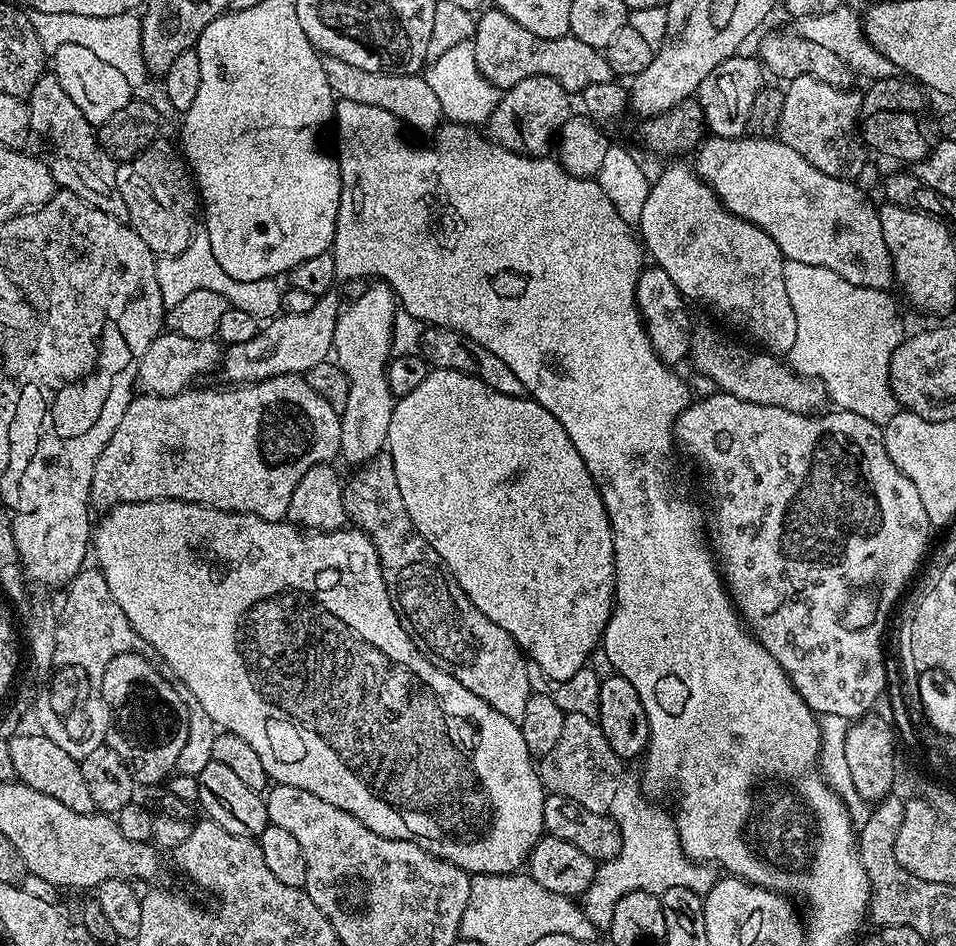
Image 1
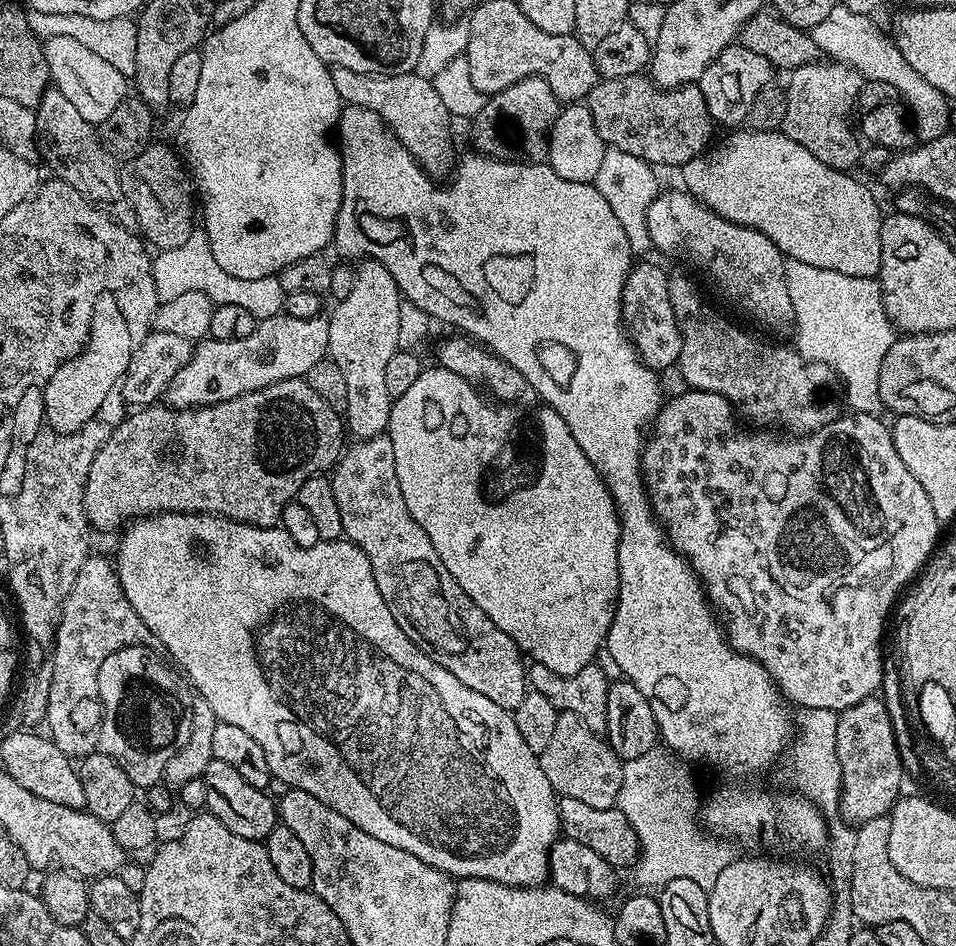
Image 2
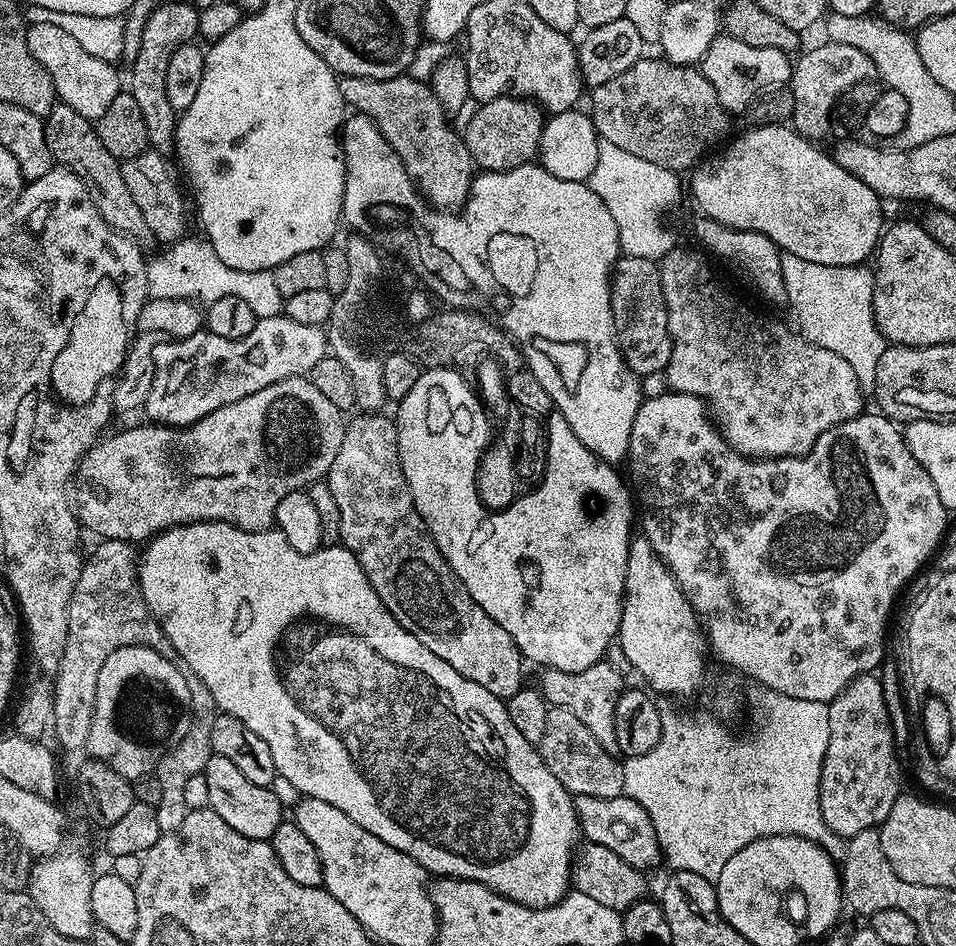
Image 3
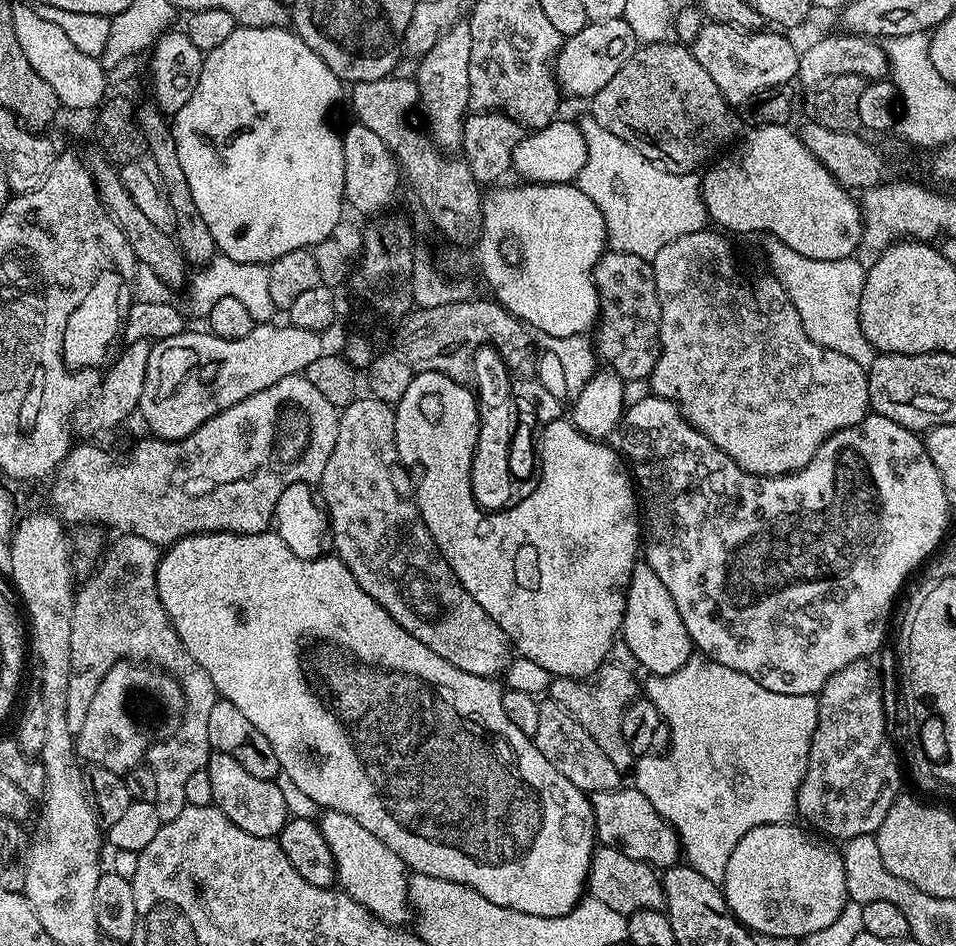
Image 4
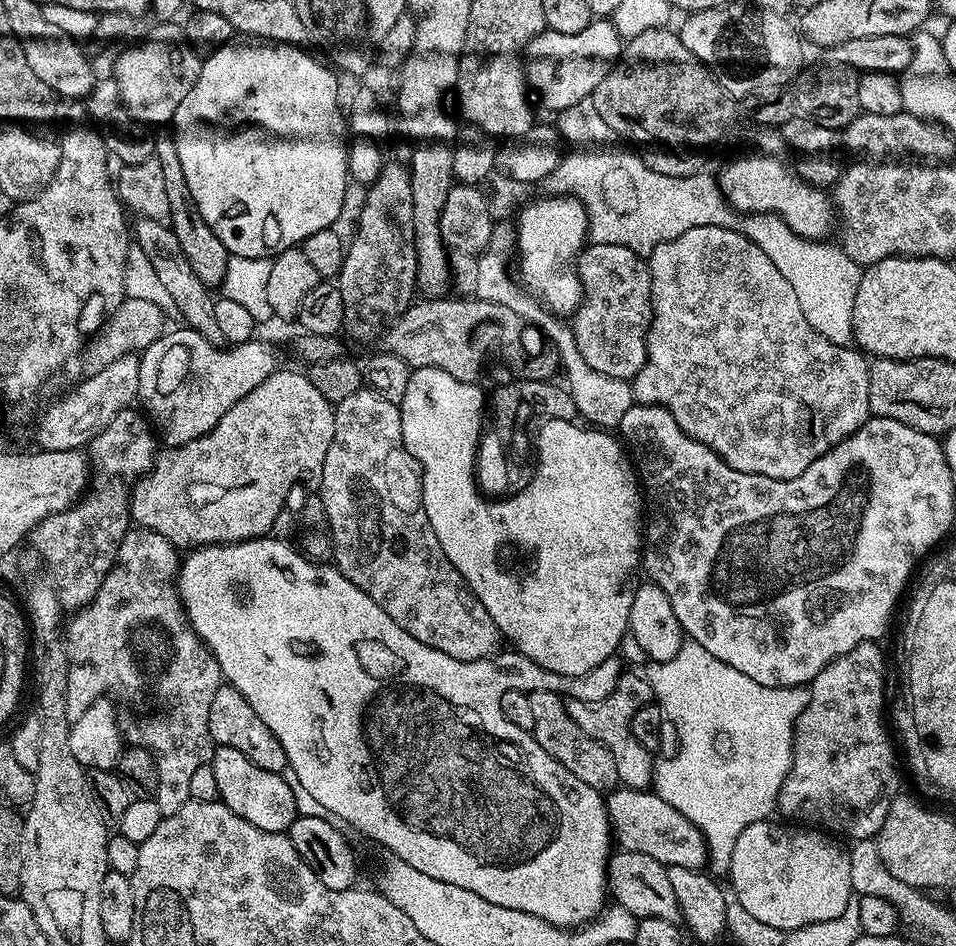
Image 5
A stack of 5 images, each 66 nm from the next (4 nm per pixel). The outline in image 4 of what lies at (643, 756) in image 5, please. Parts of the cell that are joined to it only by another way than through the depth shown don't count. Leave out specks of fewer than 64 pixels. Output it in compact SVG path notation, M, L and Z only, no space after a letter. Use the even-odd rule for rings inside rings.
M612 663L601 664L591 682L571 676L555 677L550 689L550 699L567 710L580 723L582 730L586 730L586 734L590 734L590 738L598 742L598 747L606 753L606 758L610 758L610 762L614 762L614 766L618 766L621 774L628 774L634 768L634 753L629 750L622 738L622 714L632 701L637 699L638 680L636 684L630 669Z

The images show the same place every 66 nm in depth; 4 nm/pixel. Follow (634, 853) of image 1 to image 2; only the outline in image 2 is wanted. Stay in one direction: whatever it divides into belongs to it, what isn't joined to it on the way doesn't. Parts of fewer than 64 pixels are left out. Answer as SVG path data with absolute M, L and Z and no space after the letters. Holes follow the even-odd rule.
M653 750L642 754L642 758L624 761L622 770L622 790L618 790L615 807L620 808L634 826L640 843L640 859L634 865L636 880L640 884L663 886L674 882L674 878L691 878L698 886L710 889L718 882L718 874L734 859L733 845L720 838L707 840L700 824L696 821L702 812L702 798L696 793L696 780L683 759L677 758L671 751Z

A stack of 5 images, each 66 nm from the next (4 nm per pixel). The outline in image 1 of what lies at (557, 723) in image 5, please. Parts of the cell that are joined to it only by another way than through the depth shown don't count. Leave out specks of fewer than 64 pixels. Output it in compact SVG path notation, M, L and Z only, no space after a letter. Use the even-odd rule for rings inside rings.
M577 712L565 715L562 735L554 750L538 760L540 781L551 795L570 798L586 810L603 813L611 809L614 794L618 794L618 786L626 779L624 768L625 761L610 750L610 742L606 742L606 734L602 734L599 723Z

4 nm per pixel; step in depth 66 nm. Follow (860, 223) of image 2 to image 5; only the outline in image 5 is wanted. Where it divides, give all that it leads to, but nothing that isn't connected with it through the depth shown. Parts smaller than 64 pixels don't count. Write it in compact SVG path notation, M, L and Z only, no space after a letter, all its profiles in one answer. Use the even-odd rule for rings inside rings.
M756 152L753 156L740 156L718 172L720 193L728 201L729 208L740 214L772 212L807 240L823 241L834 232L834 204L823 187L810 184L800 177L791 163Z

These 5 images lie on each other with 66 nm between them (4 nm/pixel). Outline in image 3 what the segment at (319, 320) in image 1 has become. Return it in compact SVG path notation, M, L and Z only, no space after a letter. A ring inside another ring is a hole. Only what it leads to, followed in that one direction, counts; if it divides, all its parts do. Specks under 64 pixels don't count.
M283 315L257 319L254 330L250 330L246 338L237 340L218 338L218 334L207 330L190 334L190 338L185 340L169 339L156 346L156 373L143 411L148 412L149 421L166 424L169 428L185 428L206 418L206 414L214 414L214 410L222 410L222 406L230 406L230 402L238 402L250 394L258 394L258 390L266 386L274 386L274 382L282 382L295 376L307 377L308 372L314 370L318 362L322 362L325 354L326 332L323 327L306 326L303 322L294 322Z

